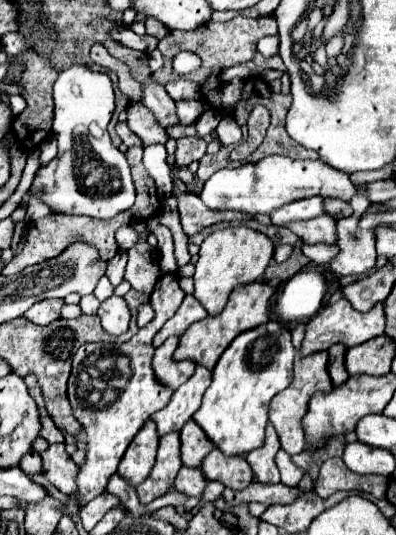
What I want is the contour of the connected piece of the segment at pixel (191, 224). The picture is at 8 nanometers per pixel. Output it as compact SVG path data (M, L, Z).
M174 180L174 190L172 190L172 198L178 200L178 210L180 210L180 220L182 220L182 228L188 236L200 232L206 226L212 226L216 222L222 220L248 220L248 218L256 218L260 224L270 224L270 218L266 214L246 214L246 212L234 212L234 210L210 210L202 204L202 200L186 190L186 184L182 180Z

